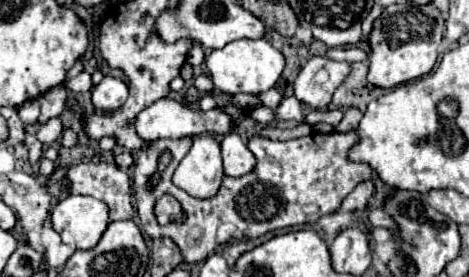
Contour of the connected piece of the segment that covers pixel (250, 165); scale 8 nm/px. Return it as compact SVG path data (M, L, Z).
M238 133L224 135L222 143L222 159L224 159L224 173L230 177L242 177L254 169L254 155L242 143Z

